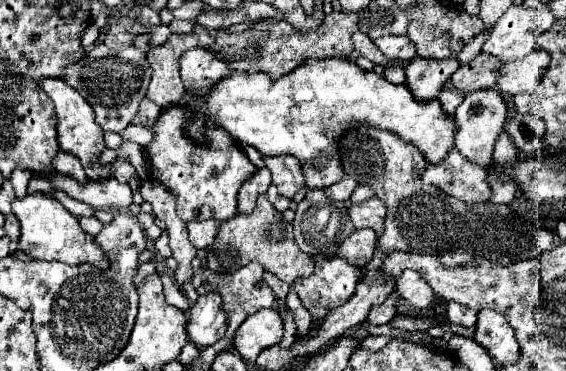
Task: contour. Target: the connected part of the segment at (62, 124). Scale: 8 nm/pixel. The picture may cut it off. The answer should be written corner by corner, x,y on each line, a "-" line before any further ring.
43,79
39,85
57,109
57,117
59,117
57,141
59,141
59,147
63,151
73,153
75,157
79,157
79,161
81,161
89,179
103,179
103,177
111,175
113,169
111,169
109,163
107,165
103,165
103,163
97,165
101,153
105,151
105,141
103,141
103,129
99,129
99,125
95,123
95,111
91,109
91,105
87,105
87,101
61,79

